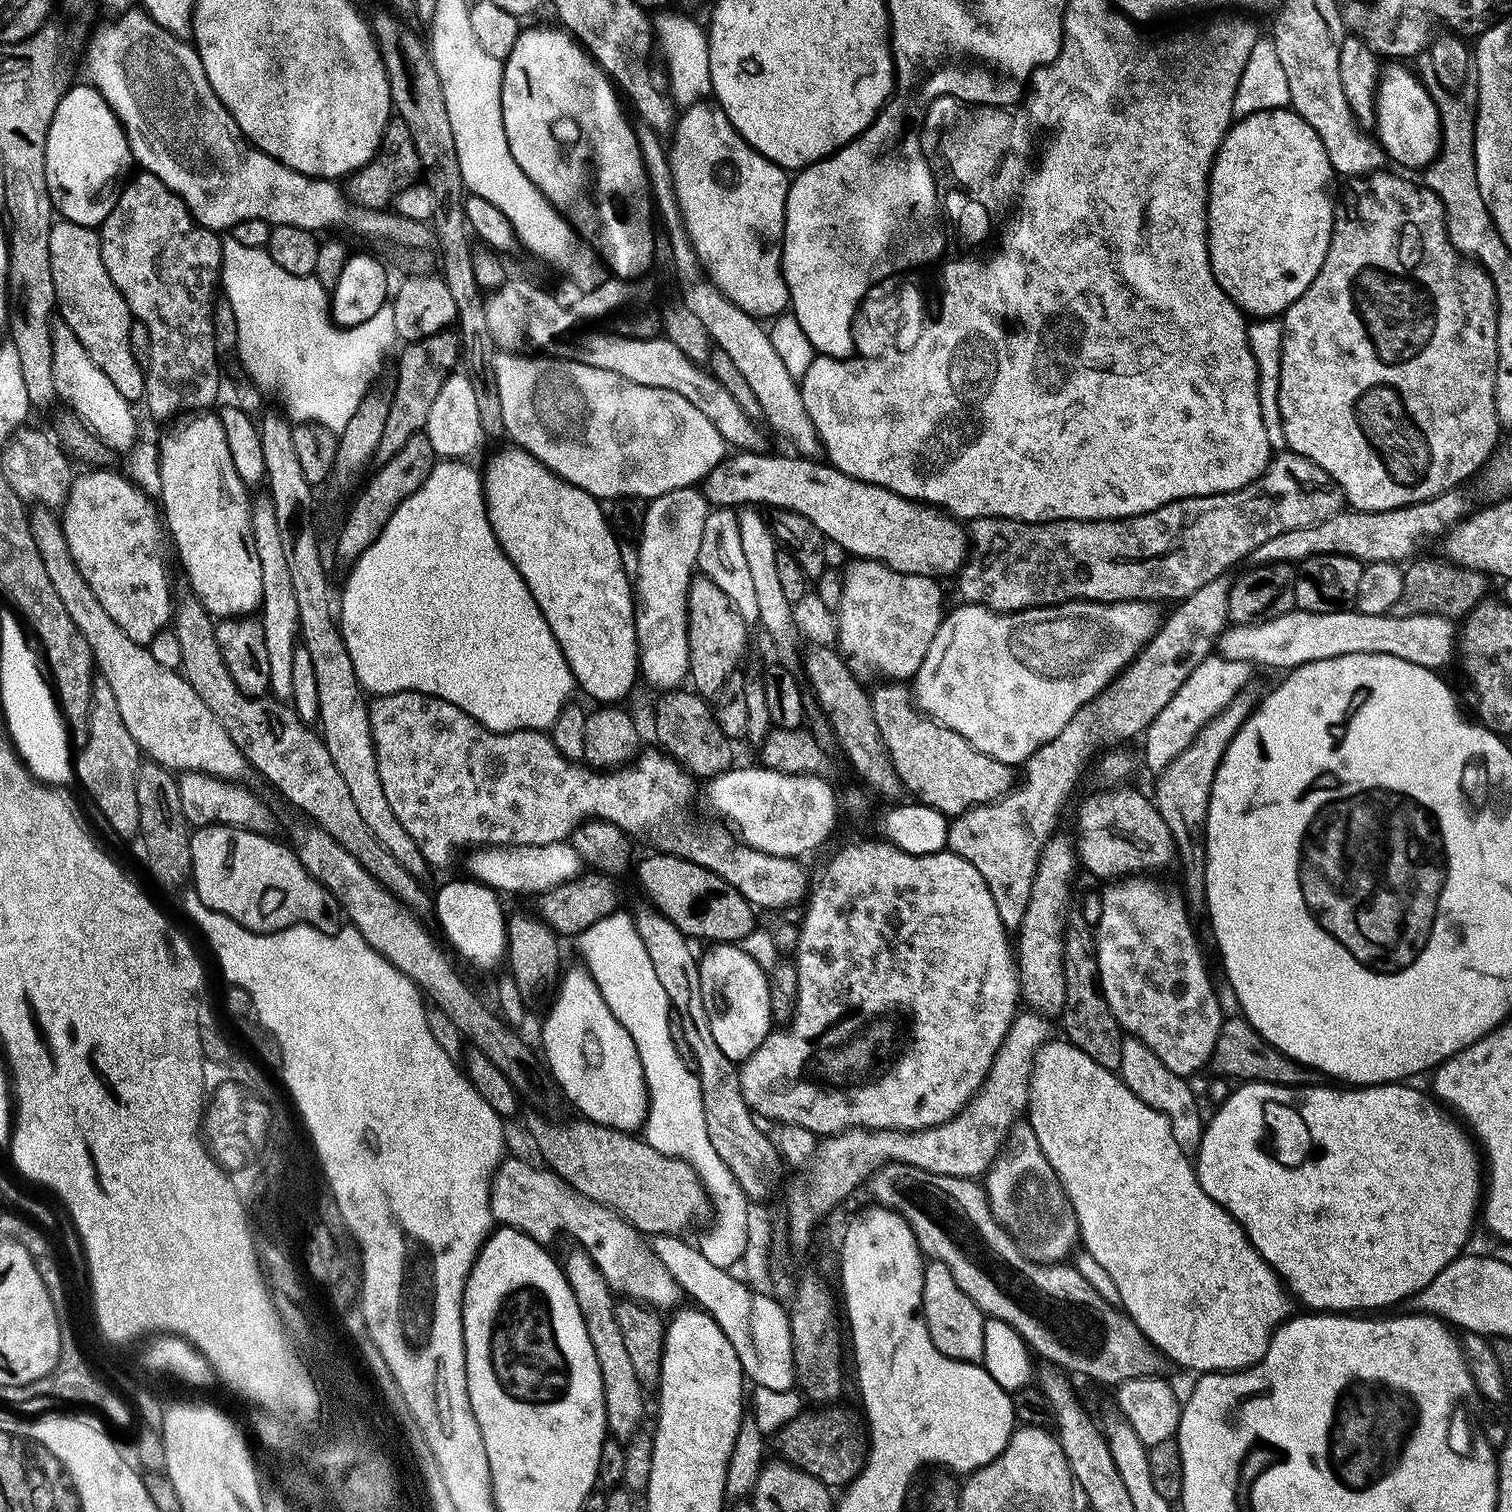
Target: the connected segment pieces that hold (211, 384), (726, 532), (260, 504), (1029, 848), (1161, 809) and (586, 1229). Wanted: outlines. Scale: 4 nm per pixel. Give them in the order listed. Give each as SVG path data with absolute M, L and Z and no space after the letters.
M140 170L132 181L129 179L123 185L122 191L116 197L116 205L110 210L110 214L105 218L104 223L99 225L100 249L102 250L102 262L106 262L106 270L118 286L120 293L126 298L128 309L132 312L137 321L144 323L144 328L148 331L148 340L152 345L148 348L148 364L146 360L146 371L144 373L144 398L143 407L148 407L148 412L156 420L171 421L175 412L180 412L183 408L192 408L188 410L208 410L213 407L212 403L216 400L216 395L220 392L220 360L216 357L216 324L212 321L212 303L218 296L217 284L220 278L220 263L224 261L225 245L220 245L221 237L210 228L204 228L197 224L192 218L192 211L184 205L184 200L166 182L162 182L154 174Z
M709 511L702 529L702 542L698 549L696 563L699 571L706 578L710 578L710 582L714 582L714 586L719 586L722 594L726 594L726 598L730 598L730 602L734 602L734 610L738 610L738 614L742 614L745 624L752 626L759 621L757 593L754 590L753 579L750 578L745 551L742 550L739 522L735 511Z
M253 495L252 533L254 550L258 550L258 566L262 566L262 602L258 609L258 619L266 638L266 655L270 661L270 692L278 701L292 700L294 686L290 683L294 666L294 650L298 647L300 598L295 594L294 579L290 574L289 549L284 548L284 532L280 529L281 517L274 514L271 496Z
M1227 575L1219 576L1214 578L1214 582L1208 582L1187 599L1181 601L1175 607L1177 609L1169 617L1168 615L1165 617L1155 635L1119 676L1086 706L1080 707L1077 714L1070 718L1070 722L1066 724L1061 734L1039 747L1024 762L1022 780L1020 782L1019 779L1013 790L1007 795L1001 796L999 800L971 808L949 823L947 849L965 858L982 874L991 897L994 898L999 917L1004 927L1010 932L1019 929L1022 917L1026 914L1041 851L1044 849L1046 841L1055 833L1058 814L1077 784L1086 764L1093 755L1093 758L1097 755L1096 750L1101 744L1106 746L1105 748L1114 748L1120 745L1118 743L1130 740L1136 735L1139 737L1146 732L1154 718L1162 712L1162 707L1170 702L1170 698L1177 692L1178 687L1182 686L1183 682L1186 682L1186 678L1213 653L1215 642L1219 640L1224 629L1230 624L1228 619L1229 587L1229 577Z
M1252 686L1240 689L1231 702L1219 712L1174 758L1166 765L1163 772L1155 777L1156 796L1154 803L1158 814L1162 814L1162 822L1166 822L1166 830L1174 838L1176 860L1184 871L1184 892L1189 905L1204 904L1204 863L1206 862L1206 826L1208 825L1208 803L1212 793L1212 783L1216 777L1218 766L1230 746L1230 742L1238 734L1238 730L1248 721L1252 709L1258 702L1258 695Z
M501 1160L492 1175L490 1190L493 1221L505 1228L525 1232L545 1246L551 1245L556 1232L565 1232L570 1239L576 1240L572 1242L590 1256L594 1266L602 1270L602 1278L606 1278L617 1297L636 1301L655 1310L675 1309L681 1303L680 1284L652 1253L645 1237L616 1212L569 1188L547 1167L539 1167L531 1168L524 1160Z

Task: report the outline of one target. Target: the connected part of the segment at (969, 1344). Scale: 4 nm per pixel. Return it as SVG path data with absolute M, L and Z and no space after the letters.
M928 1260L924 1265L924 1307L922 1315L934 1346L951 1360L965 1360L976 1364L983 1358L983 1326L985 1315L969 1296L954 1282L954 1274L946 1267L946 1262Z

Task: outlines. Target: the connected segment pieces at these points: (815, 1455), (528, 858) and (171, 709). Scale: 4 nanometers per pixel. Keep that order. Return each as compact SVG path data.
M824 1406L821 1407L819 1410L812 1410L816 1412L808 1412L808 1410L801 1411L799 1416L794 1417L789 1424L783 1424L782 1427L777 1430L774 1434L774 1440L776 1440L776 1448L778 1451L779 1459L788 1461L789 1464L795 1466L795 1468L800 1468L806 1474L810 1474L814 1478L818 1478L818 1482L822 1482L828 1489L830 1490L840 1490L843 1489L845 1486L852 1483L855 1480L856 1475L864 1469L864 1465L866 1463L866 1444L864 1444L860 1440L856 1440L856 1432L852 1429L852 1420L848 1417L848 1412L844 1408L836 1408L840 1406Z
M568 842L546 846L522 846L521 848L480 846L469 851L467 856L467 875L501 893L533 892L533 894L539 894L559 884L565 884L568 880L575 880L582 872L581 858Z
M48 510L28 512L28 525L34 538L34 546L38 546L38 554L42 554L42 566L46 566L46 574L50 577L50 583L54 586L58 598L62 598L66 614L70 614L70 620L74 622L74 626L78 626L78 630L90 646L92 662L99 679L106 681L110 690L114 690L118 711L122 713L122 722L126 722L126 730L130 730L130 738L134 738L141 753L149 761L161 764L173 773L187 774L201 771L208 776L217 776L219 780L243 781L245 779L243 776L250 772L248 760L231 741L230 735L222 728L221 722L218 722L218 718L211 712L210 706L202 702L202 698L195 693L193 686L190 686L190 682L183 674L177 669L162 666L155 660L154 654L150 654L148 647L134 642L134 638L130 638L126 630L122 630L122 626L118 626L118 622L114 622L114 618L106 614L102 602L94 598L94 590L86 586L86 578L78 574L78 566L66 546L63 523L52 516L55 515Z

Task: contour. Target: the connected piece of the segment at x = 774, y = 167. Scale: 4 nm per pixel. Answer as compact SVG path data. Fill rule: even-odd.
M697 102L689 104L679 113L678 119L674 124L674 131L671 133L671 146L666 152L666 161L672 167L672 188L676 191L676 200L680 203L682 223L688 231L689 238L692 240L693 248L702 263L707 278L716 284L731 303L736 304L746 314L755 318L775 318L789 307L788 287L784 281L784 271L780 268L782 259L782 245L784 243L784 203L788 197L788 186L790 176L785 169L779 168L777 164L771 164L762 154L758 154L752 147L736 133L736 128L728 121L728 115L712 102Z

